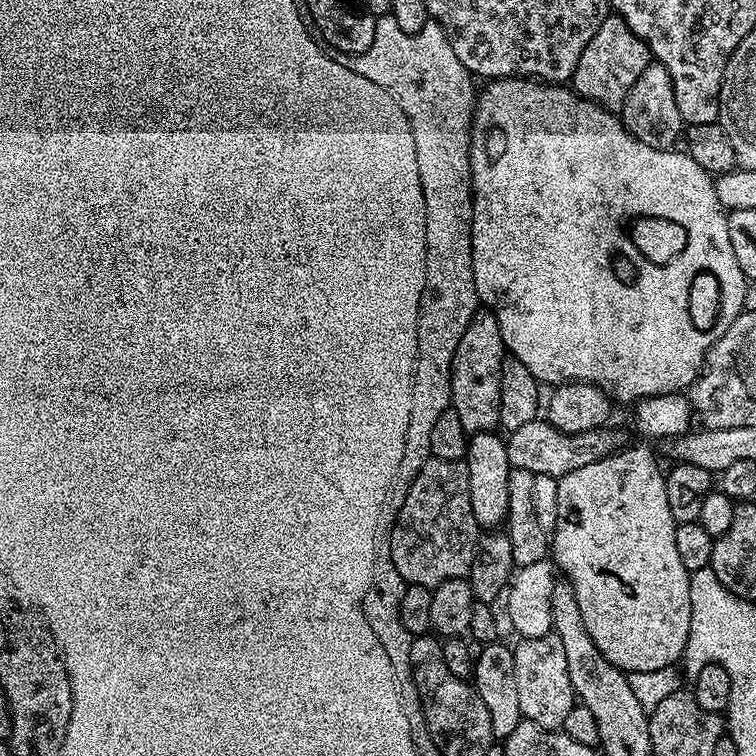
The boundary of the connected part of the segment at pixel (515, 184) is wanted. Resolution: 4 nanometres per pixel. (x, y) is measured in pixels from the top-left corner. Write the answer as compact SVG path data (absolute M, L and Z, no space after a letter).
M509 78L506 80L493 80L485 83L485 88L479 89L476 97L476 111L472 114L472 137L470 138L470 170L472 171L472 269L474 270L474 286L479 303L487 311L495 312L498 318L498 330L502 334L507 355L518 358L530 374L539 380L541 385L555 386L566 384L574 380L585 380L587 384L597 384L603 392L613 401L635 405L644 397L663 396L671 397L673 394L683 393L691 389L692 383L704 369L704 360L708 357L708 351L730 330L730 326L739 318L744 311L744 289L746 281L742 270L738 266L738 258L734 258L734 246L730 246L730 230L728 229L728 212L722 206L722 202L716 193L716 185L713 177L694 158L689 156L687 151L669 150L667 148L655 148L646 146L638 138L634 138L628 132L623 119L615 111L602 108L592 100L586 100L583 96L577 96L571 87L558 84L545 84L531 78Z

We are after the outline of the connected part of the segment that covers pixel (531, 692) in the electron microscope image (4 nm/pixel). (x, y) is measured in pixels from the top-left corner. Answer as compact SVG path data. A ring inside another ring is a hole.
M549 634L544 637L521 639L519 643L520 645L512 648L512 654L521 717L529 720L531 724L537 724L540 728L563 729L566 714L570 714L572 705L577 703L577 698L576 691L570 686L570 670L566 667L566 653L562 641L554 634Z

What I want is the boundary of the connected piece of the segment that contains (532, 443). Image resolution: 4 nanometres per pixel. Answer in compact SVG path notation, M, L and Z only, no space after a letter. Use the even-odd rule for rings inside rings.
M537 418L526 422L526 426L518 426L518 430L507 433L508 457L513 468L530 470L537 478L559 478L570 474L570 470L590 466L590 462L617 455L625 447L626 440L618 429L612 427L594 428L585 432L563 432L548 423L547 419Z

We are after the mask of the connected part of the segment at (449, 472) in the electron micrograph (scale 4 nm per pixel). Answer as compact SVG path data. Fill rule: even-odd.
M432 456L407 485L408 493L396 512L396 521L392 524L392 533L388 536L386 551L394 562L398 574L402 574L405 585L417 584L433 589L450 578L467 577L474 562L476 542L482 535L482 529L476 523L474 510L470 510L470 482L468 466L464 460L443 460Z

